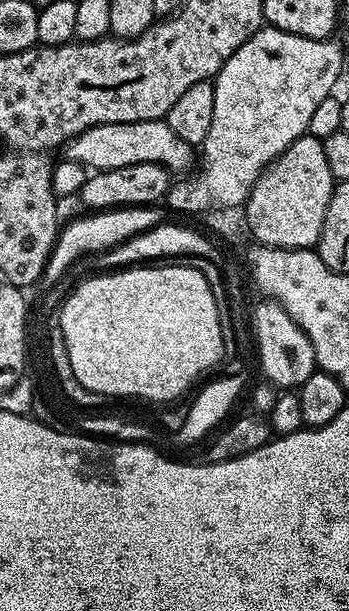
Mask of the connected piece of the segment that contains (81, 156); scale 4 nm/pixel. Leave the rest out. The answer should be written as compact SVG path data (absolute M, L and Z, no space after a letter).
M144 120L143 122L113 122L100 124L88 128L78 134L64 147L67 159L78 161L83 167L91 171L111 170L124 168L128 164L160 164L171 172L186 170L190 165L195 165L196 150L189 146L164 120Z

